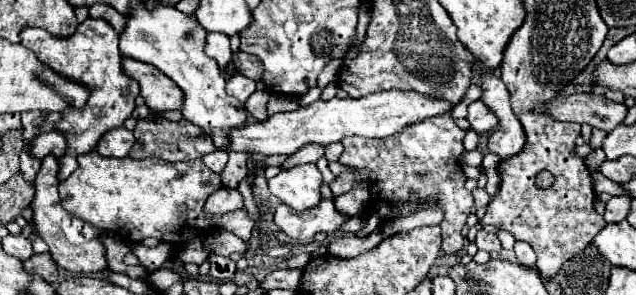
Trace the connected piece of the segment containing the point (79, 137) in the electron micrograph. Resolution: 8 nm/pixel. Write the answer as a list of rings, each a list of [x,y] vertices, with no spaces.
[[[87,18],[83,24],[77,26],[77,32],[71,38],[53,38],[41,28],[23,28],[21,44],[33,50],[39,62],[51,68],[55,74],[79,82],[87,86],[91,92],[85,108],[69,106],[65,112],[61,112],[61,120],[55,124],[55,128],[67,138],[67,150],[59,160],[61,168],[63,162],[75,162],[79,154],[91,152],[107,130],[123,126],[123,122],[131,118],[131,112],[135,108],[135,98],[139,94],[139,84],[123,74],[119,36],[105,20]]]

